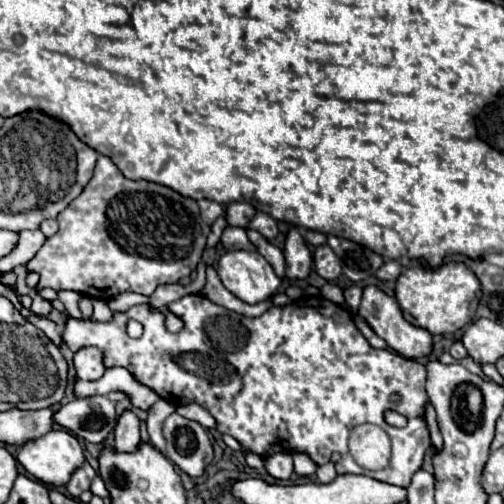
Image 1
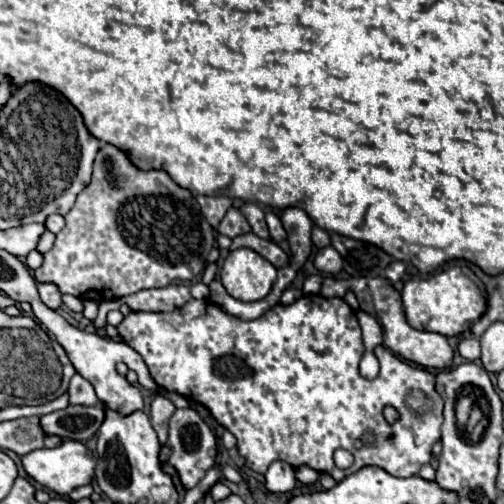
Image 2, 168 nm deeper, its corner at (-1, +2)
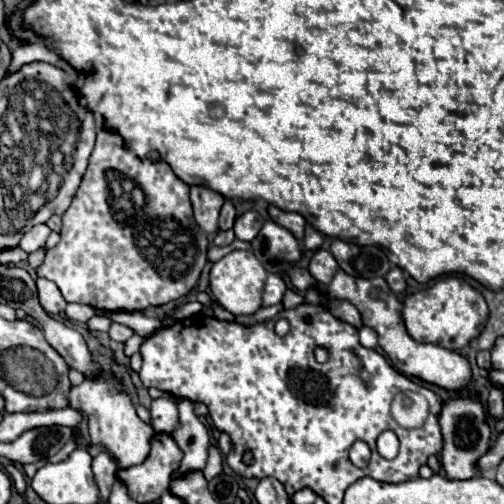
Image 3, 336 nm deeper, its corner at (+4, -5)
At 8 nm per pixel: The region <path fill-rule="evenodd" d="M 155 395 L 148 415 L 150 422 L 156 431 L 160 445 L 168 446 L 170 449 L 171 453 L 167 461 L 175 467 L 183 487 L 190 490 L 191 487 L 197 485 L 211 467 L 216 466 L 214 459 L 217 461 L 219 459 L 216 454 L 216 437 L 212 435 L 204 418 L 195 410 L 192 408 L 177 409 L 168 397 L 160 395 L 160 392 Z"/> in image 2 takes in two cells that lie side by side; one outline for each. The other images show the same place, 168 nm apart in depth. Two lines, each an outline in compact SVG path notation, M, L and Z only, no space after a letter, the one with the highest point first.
M160 392L155 395L151 402L151 411L148 416L150 422L152 422L154 431L156 431L160 445L165 446L168 440L169 419L172 418L172 414L177 408L168 397L164 397L162 394L160 395Z
M178 408L172 414L172 418L169 419L168 440L165 446L169 447L171 453L167 461L175 467L186 490L195 487L207 471L216 466L214 465L214 459L217 461L219 459L216 454L216 437L212 435L209 425L203 419L192 408Z

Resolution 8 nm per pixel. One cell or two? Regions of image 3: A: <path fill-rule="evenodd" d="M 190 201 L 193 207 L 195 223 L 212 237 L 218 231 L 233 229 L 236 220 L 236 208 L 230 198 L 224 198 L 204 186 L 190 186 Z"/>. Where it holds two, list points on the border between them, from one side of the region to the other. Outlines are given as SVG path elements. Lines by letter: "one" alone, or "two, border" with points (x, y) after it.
A: two, border (224, 198), (217, 219), (219, 230)

